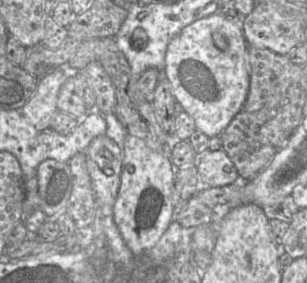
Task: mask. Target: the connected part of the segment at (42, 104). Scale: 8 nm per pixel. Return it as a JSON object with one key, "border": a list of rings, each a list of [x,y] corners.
{"border":[[[55,69],[40,78],[33,97],[21,108],[25,120],[38,131],[51,127],[54,115],[58,111],[57,98],[61,86],[70,75],[70,69]]]}

